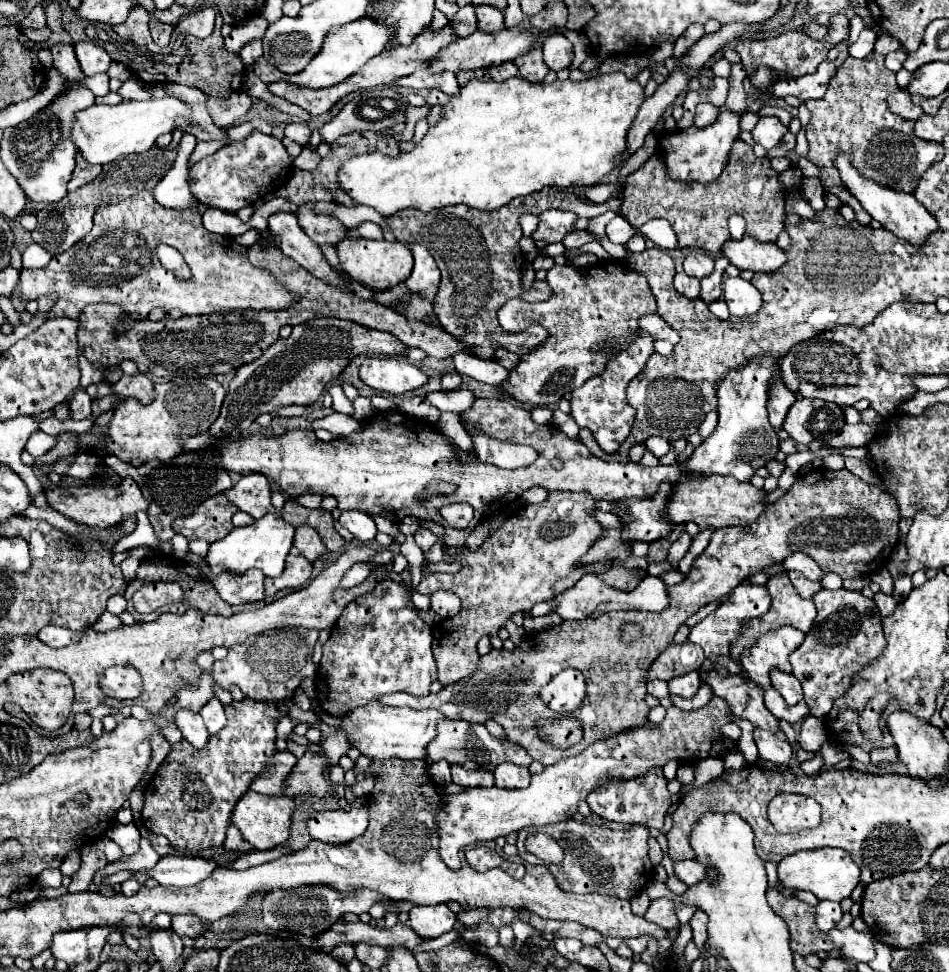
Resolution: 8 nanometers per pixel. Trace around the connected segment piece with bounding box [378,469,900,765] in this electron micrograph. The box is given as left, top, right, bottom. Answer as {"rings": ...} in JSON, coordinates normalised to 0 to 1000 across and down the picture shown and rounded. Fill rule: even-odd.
{"rings":[[[858,483],[845,489],[820,515],[811,517],[792,540],[784,544],[754,544],[748,561],[731,577],[731,587],[727,587],[723,598],[704,604],[708,618],[698,631],[653,629],[649,635],[636,631],[628,637],[620,635],[615,639],[594,639],[584,647],[556,651],[540,670],[518,668],[514,674],[506,676],[504,688],[495,697],[478,705],[470,705],[459,715],[453,713],[451,717],[434,717],[428,713],[411,713],[398,721],[403,725],[426,725],[432,729],[462,729],[472,740],[489,740],[497,744],[512,744],[514,740],[521,740],[531,748],[535,760],[548,764],[561,781],[571,787],[582,787],[590,779],[611,775],[622,764],[683,742],[683,725],[679,723],[681,692],[687,680],[704,664],[708,664],[714,645],[740,622],[765,612],[784,594],[795,592],[809,581],[822,579],[837,567],[854,571],[868,590],[877,587],[887,596],[919,590],[936,579],[946,561],[946,534],[948,526],[944,524],[944,515],[894,483]],[[660,639],[668,639],[679,645],[679,655],[664,664],[653,659],[653,645]],[[597,686],[609,686],[620,703],[620,717],[603,734],[603,738],[613,744],[615,756],[609,766],[586,771],[577,769],[569,758],[565,742],[588,740],[592,736],[577,734],[577,727],[569,721],[567,711]]]}

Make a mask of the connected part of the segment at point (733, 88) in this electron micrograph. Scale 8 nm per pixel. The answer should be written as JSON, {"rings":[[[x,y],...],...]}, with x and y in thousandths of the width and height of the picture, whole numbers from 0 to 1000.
{"rings":[[[782,65],[771,67],[771,75],[768,79],[768,94],[763,108],[774,116],[786,114],[786,94],[784,94],[784,81],[786,81],[786,71]]]}

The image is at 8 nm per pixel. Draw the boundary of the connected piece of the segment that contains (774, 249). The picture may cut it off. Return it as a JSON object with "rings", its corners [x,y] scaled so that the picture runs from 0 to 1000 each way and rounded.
{"rings":[[[784,242],[780,248],[769,246],[761,260],[769,266],[769,271],[778,277],[790,277],[790,279],[809,279],[824,275],[828,269],[828,260],[818,250],[803,250],[797,248],[790,242]]]}

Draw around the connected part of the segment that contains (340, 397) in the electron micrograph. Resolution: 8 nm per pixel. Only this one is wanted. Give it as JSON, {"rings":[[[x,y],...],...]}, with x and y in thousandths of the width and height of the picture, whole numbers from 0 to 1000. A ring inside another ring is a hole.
{"rings":[[[350,394],[350,396],[346,396],[344,400],[346,400],[346,404],[348,404],[348,406],[350,406],[350,410],[352,410],[352,421],[354,421],[356,425],[371,427],[371,415],[369,415],[369,410],[362,406],[360,398]]]}

